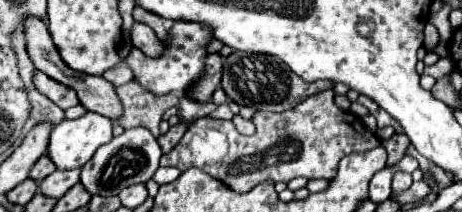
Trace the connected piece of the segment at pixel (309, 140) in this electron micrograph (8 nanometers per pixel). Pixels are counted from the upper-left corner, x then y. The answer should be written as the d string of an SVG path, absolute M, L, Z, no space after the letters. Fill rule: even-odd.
M331 89L311 95L295 109L273 113L256 111L253 123L255 135L245 137L241 133L227 135L229 153L219 163L203 163L201 169L207 171L211 177L221 179L227 187L235 193L247 193L261 181L291 181L293 177L307 177L307 179L335 179L337 165L341 157L351 152L365 152L373 149L373 143L379 143L387 149L386 166L400 161L405 155L409 139L405 135L393 135L391 139L383 141L367 131L357 115L351 111L343 111L333 101L335 93Z

